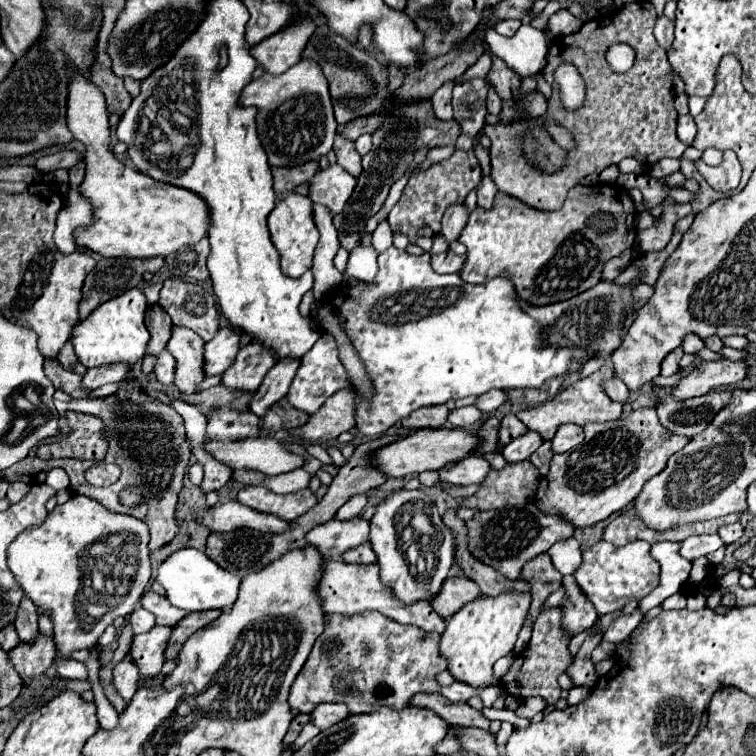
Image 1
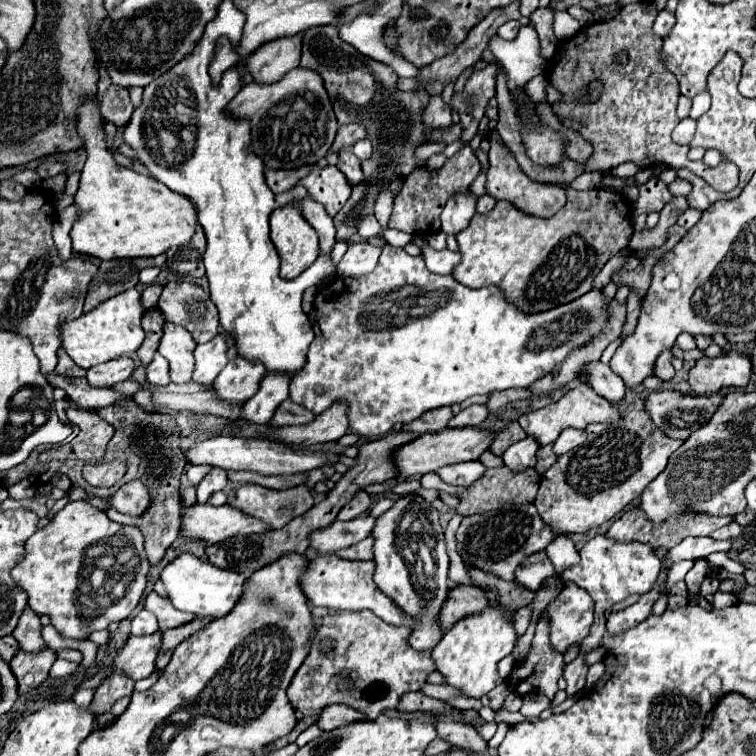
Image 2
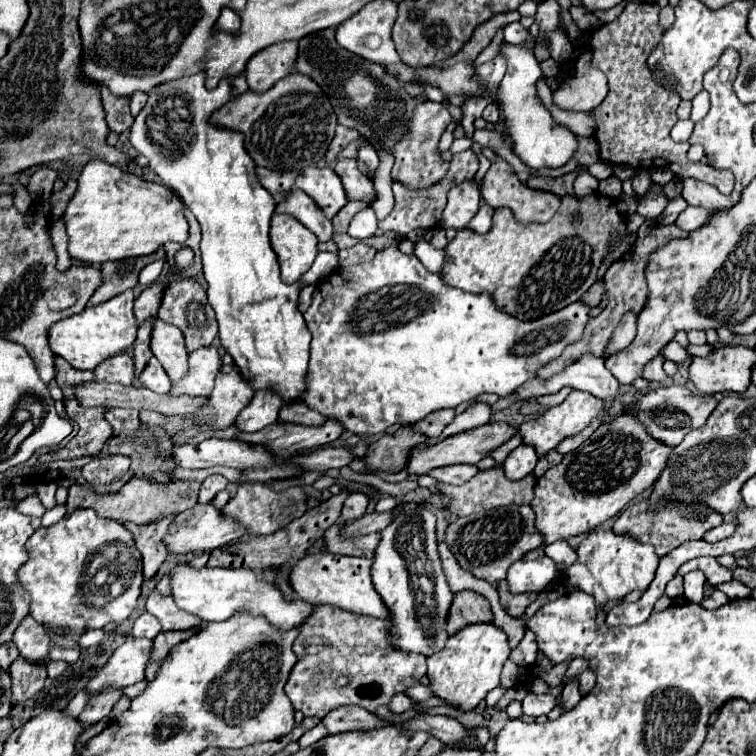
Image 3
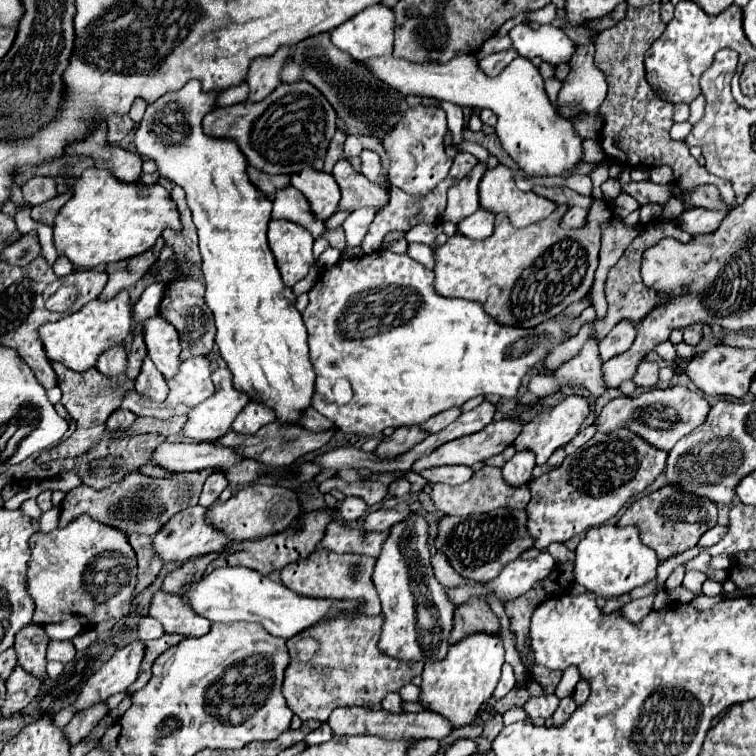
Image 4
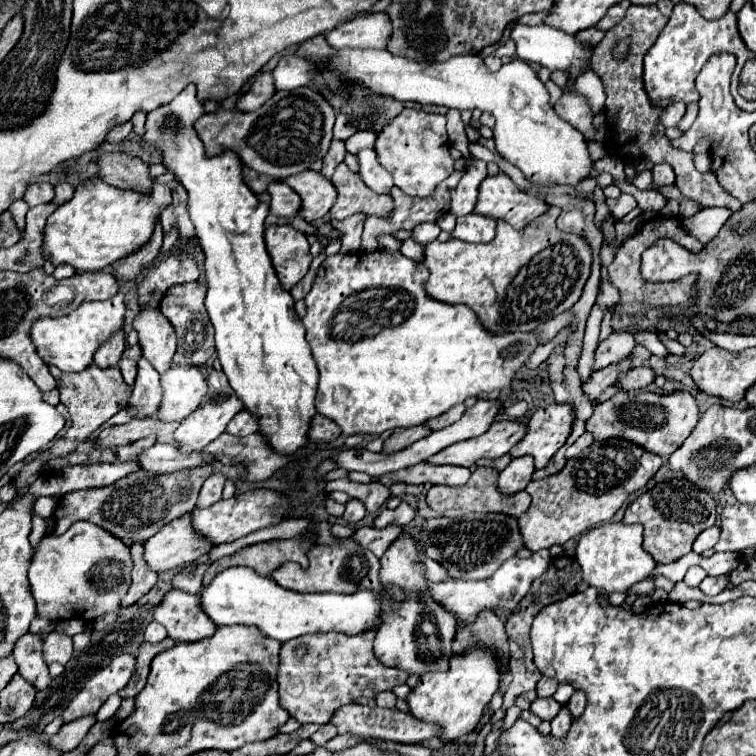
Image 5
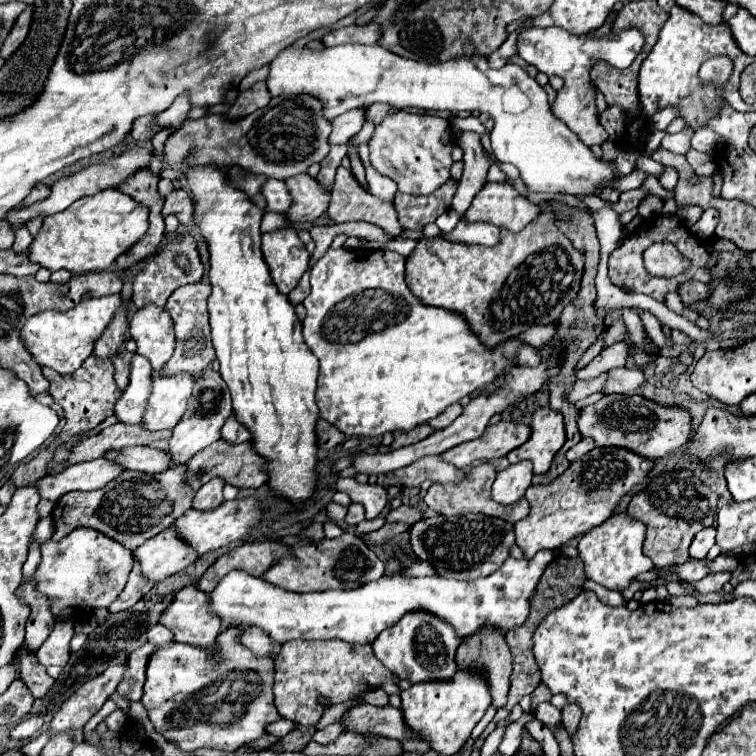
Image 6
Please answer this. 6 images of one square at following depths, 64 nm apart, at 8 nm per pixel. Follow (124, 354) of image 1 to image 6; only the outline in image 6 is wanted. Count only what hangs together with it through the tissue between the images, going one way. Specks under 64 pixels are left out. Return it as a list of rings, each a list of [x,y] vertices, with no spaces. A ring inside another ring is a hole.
[[[114,294],[106,298],[82,300],[68,312],[40,312],[24,324],[22,340],[40,366],[48,366],[60,374],[72,374],[92,354],[98,336],[102,336],[104,328],[108,328],[108,324],[114,320],[120,306],[122,296]]]

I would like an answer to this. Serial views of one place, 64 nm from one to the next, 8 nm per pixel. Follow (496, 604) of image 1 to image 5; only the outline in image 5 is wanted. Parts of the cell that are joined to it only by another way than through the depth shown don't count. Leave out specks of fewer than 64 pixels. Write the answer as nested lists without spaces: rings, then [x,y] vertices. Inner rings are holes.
[[[468,648],[468,652],[452,656],[446,672],[426,672],[408,696],[408,706],[416,718],[442,726],[440,738],[452,742],[476,728],[498,682],[500,660],[496,660],[496,652],[492,652],[492,648]]]

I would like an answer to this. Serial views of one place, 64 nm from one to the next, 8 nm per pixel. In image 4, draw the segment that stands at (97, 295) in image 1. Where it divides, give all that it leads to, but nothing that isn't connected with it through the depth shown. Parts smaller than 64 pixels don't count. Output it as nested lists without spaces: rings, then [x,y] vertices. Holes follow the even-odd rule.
[[[160,238],[160,240],[156,242],[156,246],[150,248],[148,252],[144,252],[144,254],[140,254],[140,256],[134,256],[134,258],[126,258],[126,260],[108,264],[108,266],[106,266],[108,284],[104,286],[104,292],[100,294],[98,300],[114,298],[120,290],[126,290],[126,288],[134,286],[134,284],[142,278],[142,274],[158,260],[162,246],[164,246],[164,242],[162,242],[162,238]]]

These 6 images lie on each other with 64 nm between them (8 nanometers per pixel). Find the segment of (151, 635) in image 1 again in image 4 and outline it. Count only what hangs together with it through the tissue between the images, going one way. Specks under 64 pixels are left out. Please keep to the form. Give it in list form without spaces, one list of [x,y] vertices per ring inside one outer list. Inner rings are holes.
[[[136,640],[124,648],[118,648],[116,654],[84,684],[76,708],[84,710],[92,704],[110,698],[116,692],[124,692],[140,676],[140,664],[144,658],[146,644]]]

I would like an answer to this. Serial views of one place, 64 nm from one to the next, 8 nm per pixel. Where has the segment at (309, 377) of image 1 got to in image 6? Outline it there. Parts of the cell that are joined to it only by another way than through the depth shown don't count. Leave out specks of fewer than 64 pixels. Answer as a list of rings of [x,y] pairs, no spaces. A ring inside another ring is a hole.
[[[328,250],[312,268],[312,276],[310,276],[310,284],[312,284],[312,292],[308,294],[308,298],[304,300],[306,306],[306,318],[304,318],[304,340],[306,344],[314,344],[310,346],[314,350],[314,356],[320,360],[320,376],[318,376],[318,392],[316,392],[316,404],[320,408],[320,416],[324,420],[328,420],[330,424],[334,424],[340,432],[344,432],[346,438],[350,436],[382,436],[386,432],[394,432],[394,430],[412,430],[418,424],[424,424],[432,418],[436,418],[440,412],[444,412],[450,404],[460,402],[464,396],[470,396],[474,390],[486,388],[490,384],[494,384],[508,368],[516,366],[518,358],[516,352],[524,346],[522,340],[512,338],[506,340],[504,344],[498,344],[496,348],[484,348],[484,344],[480,344],[480,338],[468,330],[468,320],[464,320],[464,316],[460,316],[458,312],[448,312],[446,308],[436,308],[436,306],[426,306],[424,302],[420,302],[414,292],[408,288],[406,282],[406,258],[392,252],[392,250]]]

